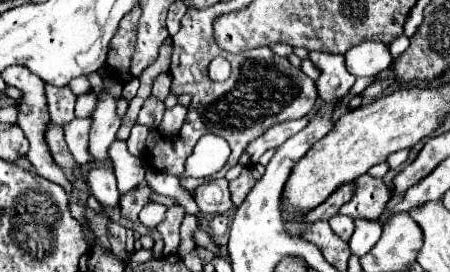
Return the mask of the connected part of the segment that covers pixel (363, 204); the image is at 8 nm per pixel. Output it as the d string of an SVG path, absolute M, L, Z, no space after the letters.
M370 175L356 179L356 185L360 185L360 189L356 189L356 197L352 197L348 205L338 209L338 213L348 215L352 219L378 221L386 203L392 197L392 191L386 187L382 179L376 179Z

